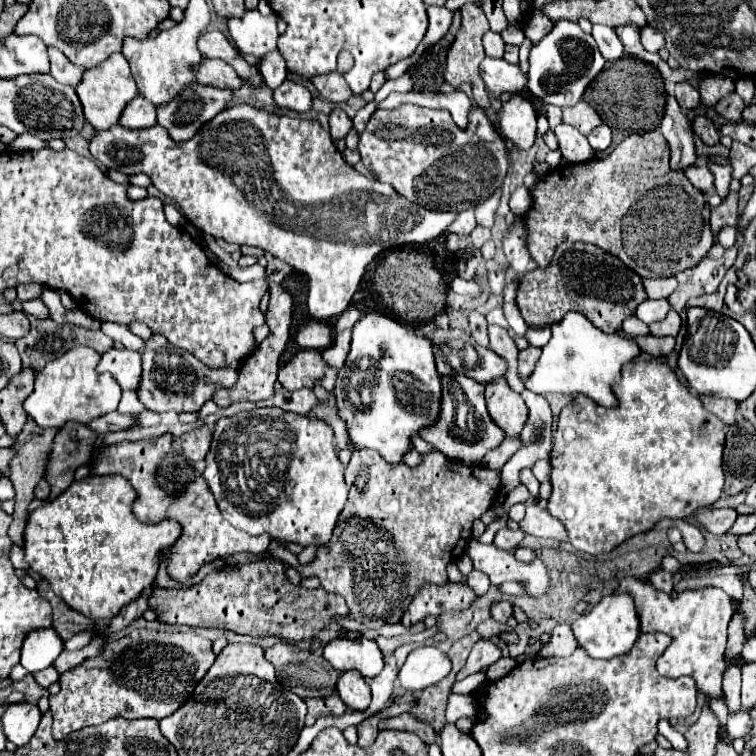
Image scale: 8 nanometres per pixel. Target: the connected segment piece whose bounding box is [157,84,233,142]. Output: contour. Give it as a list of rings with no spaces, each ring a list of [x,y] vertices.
[[[201,84],[185,86],[171,102],[157,108],[157,122],[165,126],[173,140],[185,142],[231,102],[231,90],[217,90]]]

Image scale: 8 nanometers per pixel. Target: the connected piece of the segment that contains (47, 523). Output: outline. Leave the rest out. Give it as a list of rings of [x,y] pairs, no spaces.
[[[87,476],[27,518],[23,538],[27,566],[45,578],[69,608],[91,620],[111,620],[125,604],[137,600],[155,582],[159,550],[181,534],[175,520],[141,524],[131,514],[133,498],[133,486],[121,476]]]

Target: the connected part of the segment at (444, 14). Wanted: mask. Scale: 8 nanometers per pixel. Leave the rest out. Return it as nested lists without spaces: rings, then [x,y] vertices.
[[[427,6],[427,16],[429,16],[429,28],[427,28],[427,34],[423,38],[423,42],[419,44],[419,48],[415,50],[413,54],[413,64],[425,54],[429,52],[449,30],[451,26],[451,18],[453,18],[453,12],[449,12],[445,6]]]

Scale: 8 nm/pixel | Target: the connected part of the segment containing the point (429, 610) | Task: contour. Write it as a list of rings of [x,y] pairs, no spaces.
[[[425,582],[413,596],[409,608],[401,618],[401,624],[405,628],[411,628],[415,622],[421,622],[427,614],[439,616],[447,610],[461,610],[467,608],[473,600],[473,590],[469,590],[469,586],[465,584],[447,582],[443,586],[435,586],[431,582]]]

